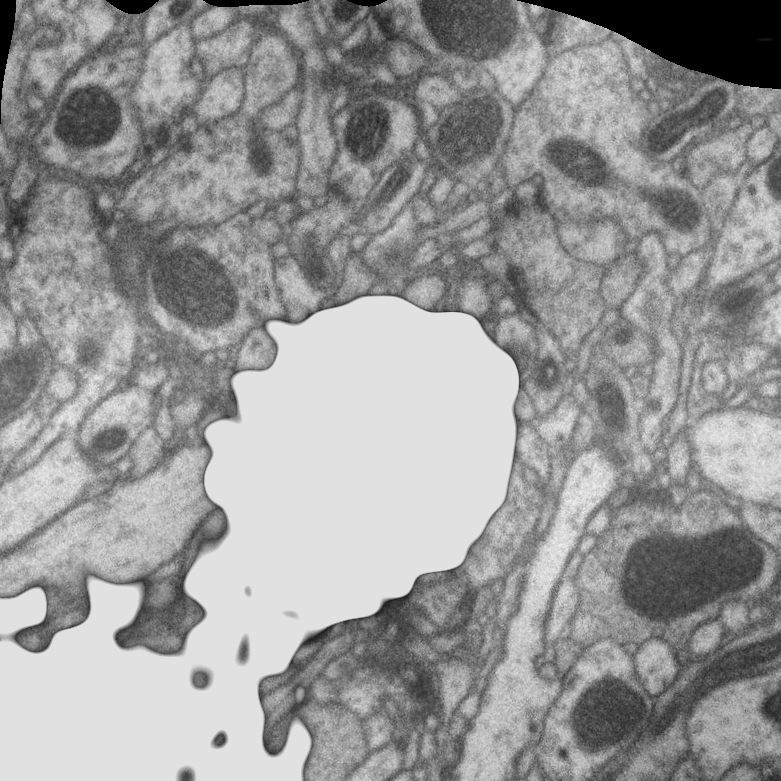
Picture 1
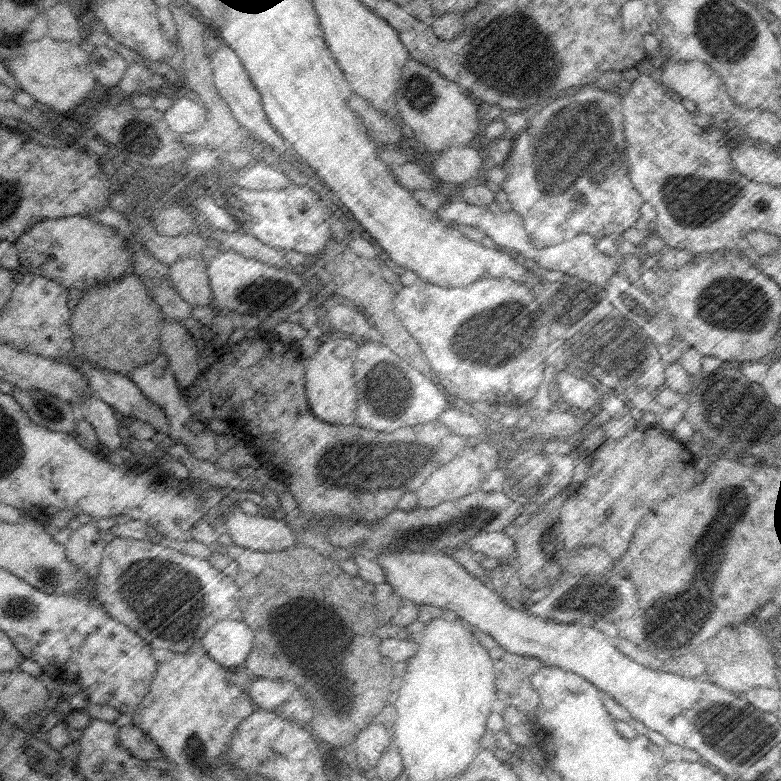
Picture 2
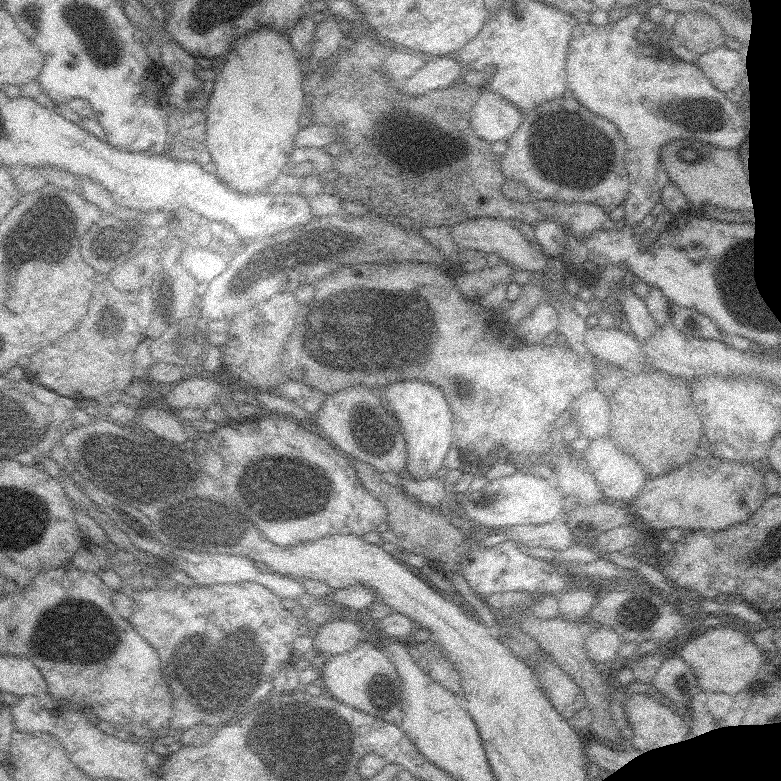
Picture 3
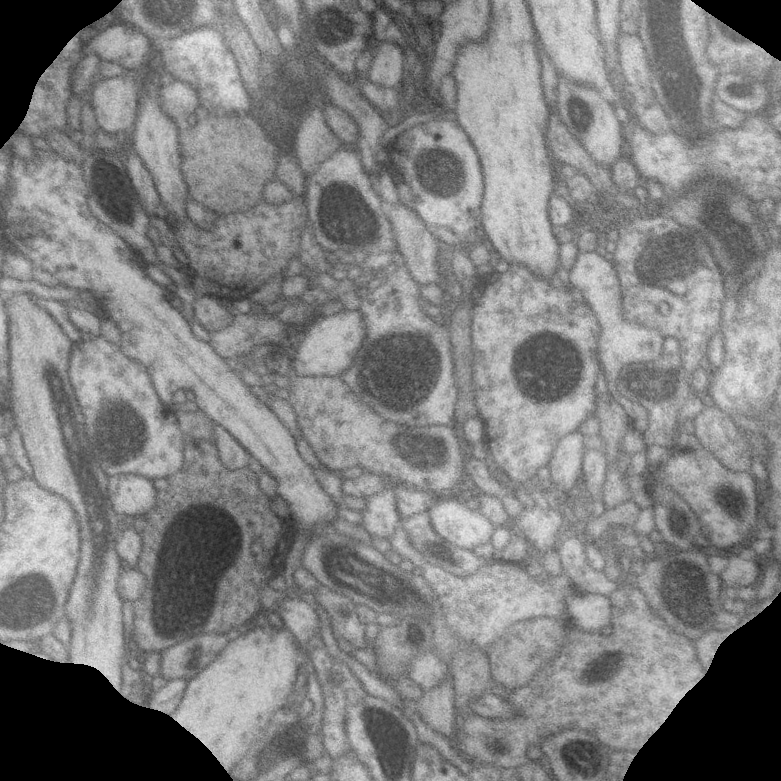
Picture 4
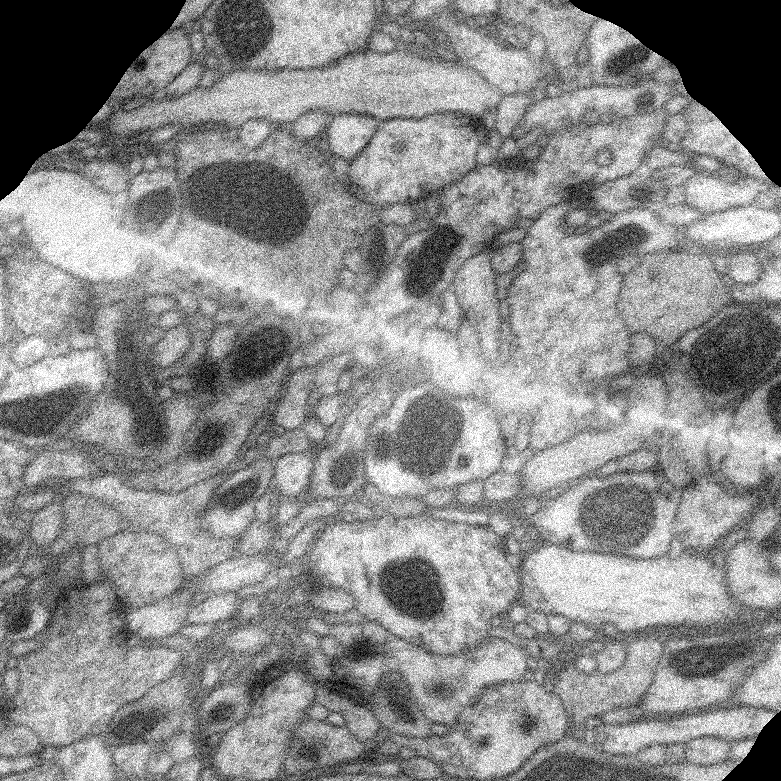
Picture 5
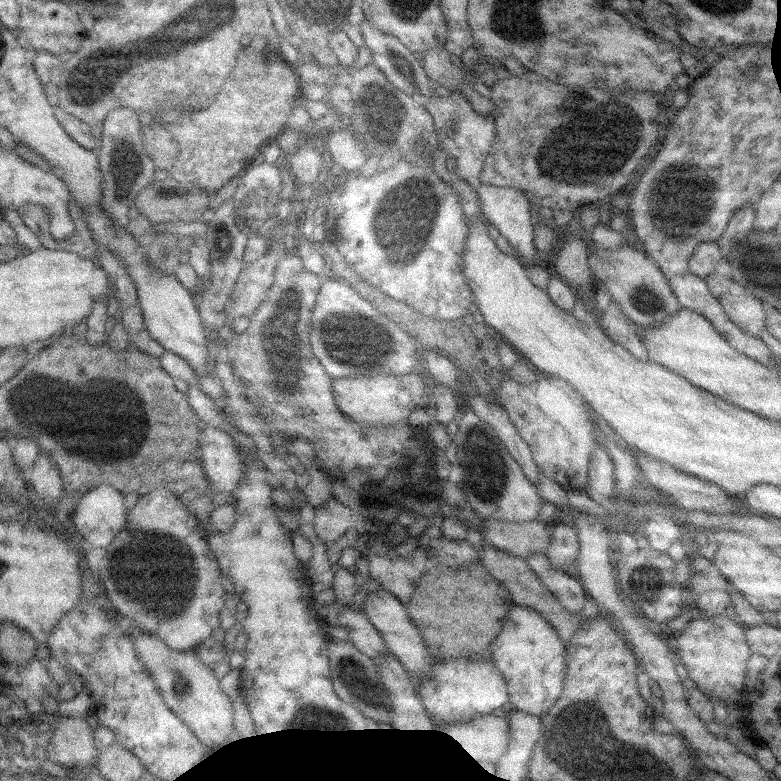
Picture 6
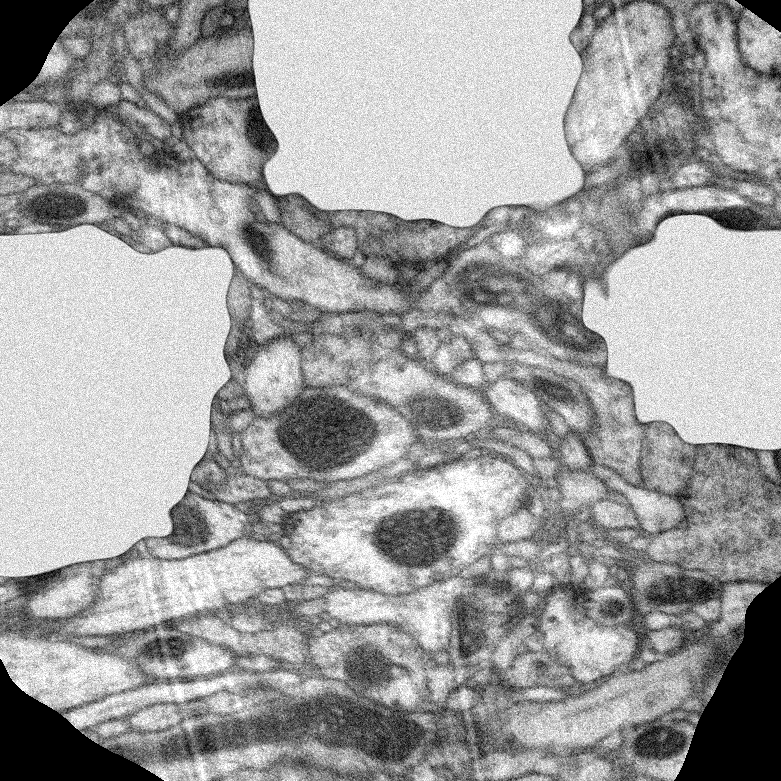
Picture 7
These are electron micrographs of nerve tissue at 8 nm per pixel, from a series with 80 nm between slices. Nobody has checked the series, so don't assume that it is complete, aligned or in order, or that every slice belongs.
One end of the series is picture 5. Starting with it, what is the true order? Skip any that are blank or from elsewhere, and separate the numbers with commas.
5, 7, 4, 1, 6, 2, 3

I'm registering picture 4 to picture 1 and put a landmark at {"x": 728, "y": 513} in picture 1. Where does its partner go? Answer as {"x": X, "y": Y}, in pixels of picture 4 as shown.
{"x": 220, "y": 625}

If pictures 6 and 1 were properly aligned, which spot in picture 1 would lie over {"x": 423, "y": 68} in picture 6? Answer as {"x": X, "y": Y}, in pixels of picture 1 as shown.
{"x": 350, "y": 212}

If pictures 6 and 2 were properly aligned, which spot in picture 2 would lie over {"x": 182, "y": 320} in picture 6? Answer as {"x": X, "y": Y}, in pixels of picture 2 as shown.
{"x": 412, "y": 559}

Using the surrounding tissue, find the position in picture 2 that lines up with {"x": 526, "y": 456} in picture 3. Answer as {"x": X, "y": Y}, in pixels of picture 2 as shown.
{"x": 242, "y": 329}

